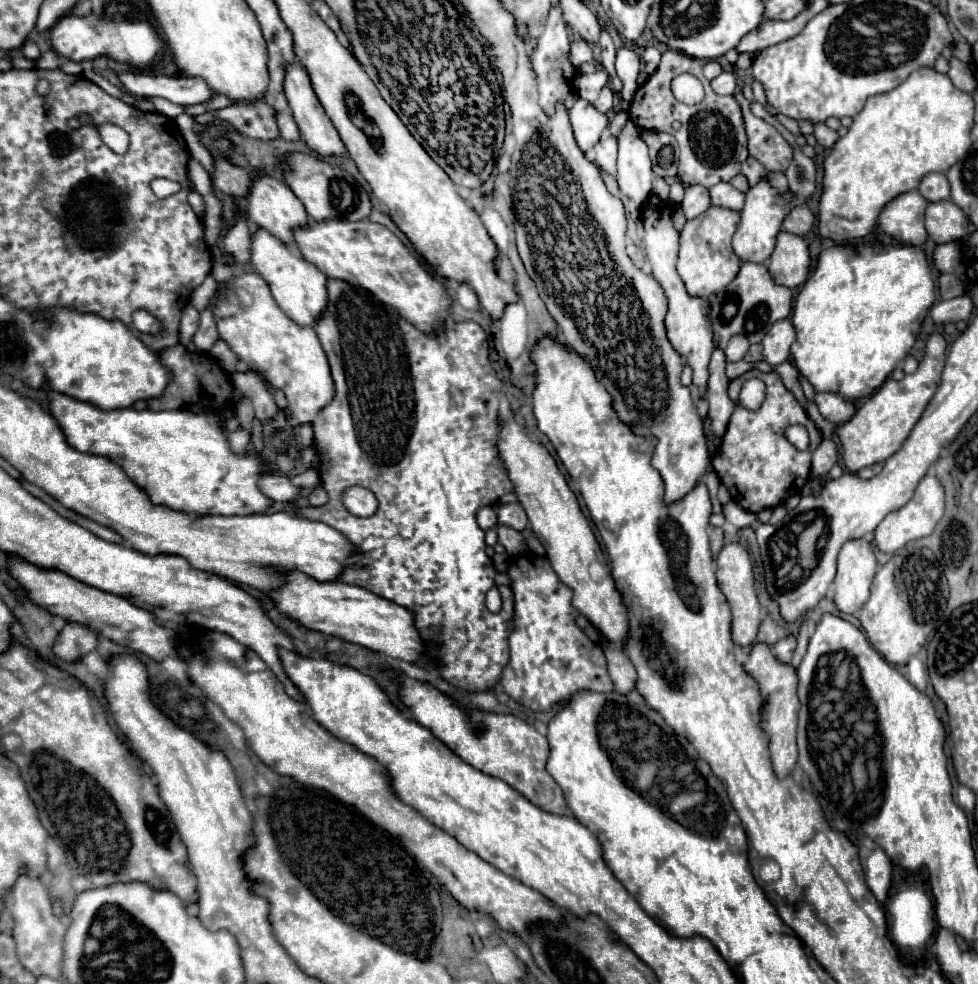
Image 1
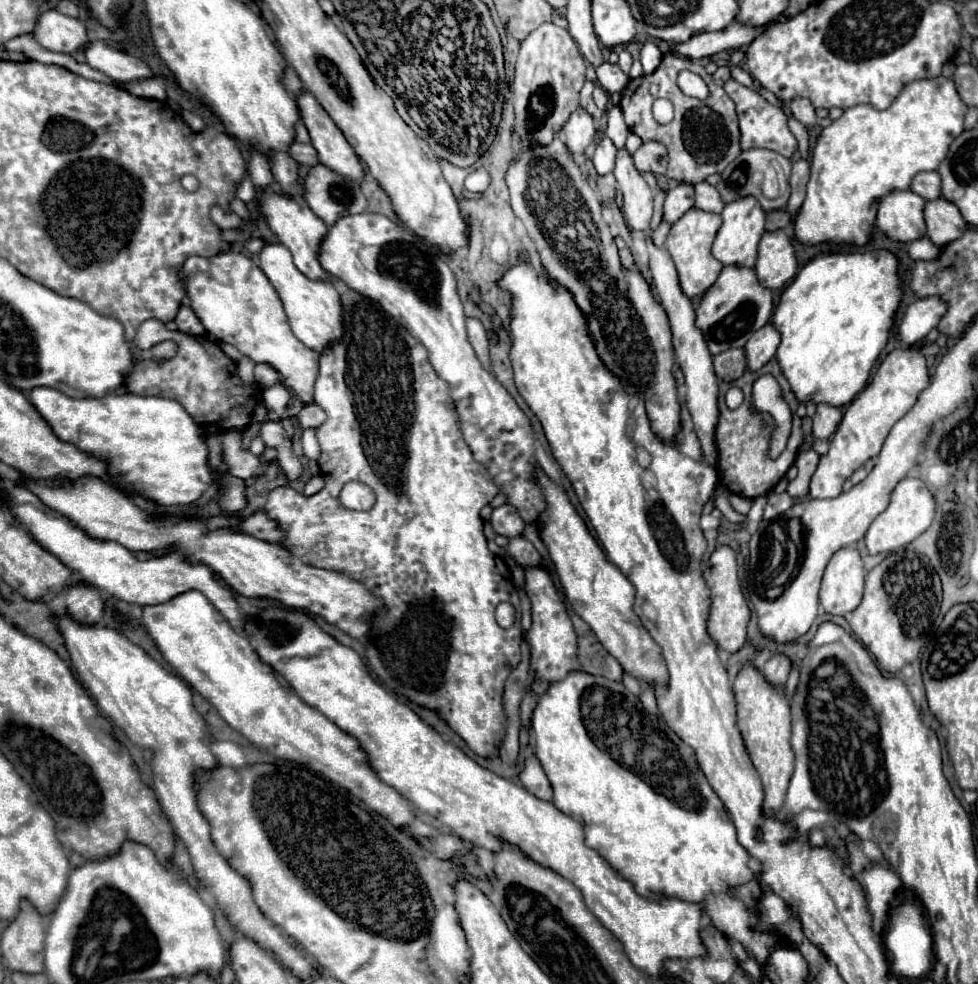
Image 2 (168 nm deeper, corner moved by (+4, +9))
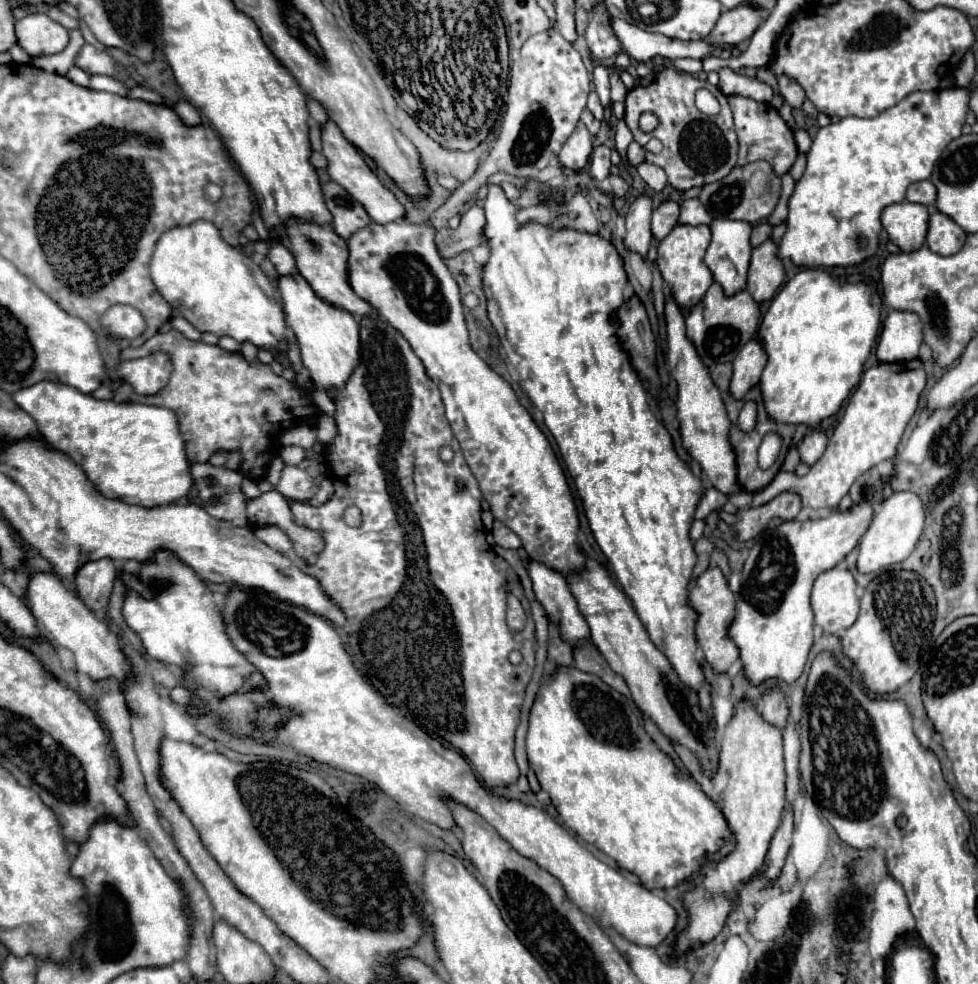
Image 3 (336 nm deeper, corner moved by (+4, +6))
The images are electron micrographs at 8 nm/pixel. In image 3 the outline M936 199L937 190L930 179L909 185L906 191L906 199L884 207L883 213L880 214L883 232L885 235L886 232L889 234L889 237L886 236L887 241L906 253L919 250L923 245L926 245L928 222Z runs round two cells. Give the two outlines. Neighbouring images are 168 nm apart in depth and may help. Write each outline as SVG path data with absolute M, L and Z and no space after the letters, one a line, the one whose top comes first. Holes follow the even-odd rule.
M930 179L914 182L909 185L906 191L906 200L923 204L923 206L933 209L937 199L937 190Z
M908 202L891 203L880 214L884 234L889 243L903 252L919 250L926 245L931 208L923 204Z

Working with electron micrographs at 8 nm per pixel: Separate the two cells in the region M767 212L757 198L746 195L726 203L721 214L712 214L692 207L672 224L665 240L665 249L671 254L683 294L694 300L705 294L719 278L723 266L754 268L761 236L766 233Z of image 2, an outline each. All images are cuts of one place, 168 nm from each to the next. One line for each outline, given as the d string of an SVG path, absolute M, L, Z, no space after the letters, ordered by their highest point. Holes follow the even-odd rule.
M746 195L746 198L726 203L720 218L722 218L722 224L717 236L715 236L715 242L712 243L713 256L724 266L754 268L761 236L766 233L767 212L765 212L763 206L760 206L757 198Z
M692 207L681 219L672 224L671 231L665 240L665 249L669 251L676 265L681 290L684 295L694 300L705 294L707 288L715 283L720 271L723 270L723 263L712 254L712 243L715 242L715 236L721 224L720 214L712 214Z

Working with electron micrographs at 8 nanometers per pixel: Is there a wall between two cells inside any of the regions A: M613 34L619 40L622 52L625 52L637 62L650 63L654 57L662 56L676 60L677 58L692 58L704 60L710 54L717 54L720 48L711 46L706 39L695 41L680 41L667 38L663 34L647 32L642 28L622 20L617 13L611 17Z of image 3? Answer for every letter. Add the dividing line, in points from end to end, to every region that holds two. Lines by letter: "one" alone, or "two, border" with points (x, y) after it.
A: one

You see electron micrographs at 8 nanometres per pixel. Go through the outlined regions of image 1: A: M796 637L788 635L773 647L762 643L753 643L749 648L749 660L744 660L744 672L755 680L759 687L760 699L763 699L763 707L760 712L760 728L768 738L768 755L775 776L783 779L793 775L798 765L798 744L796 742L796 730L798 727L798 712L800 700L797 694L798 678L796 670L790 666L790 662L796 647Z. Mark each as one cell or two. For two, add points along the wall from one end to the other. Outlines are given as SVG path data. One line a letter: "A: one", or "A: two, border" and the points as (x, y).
A: two, border (771, 647), (771, 654), (780, 663), (787, 663), (789, 665)

